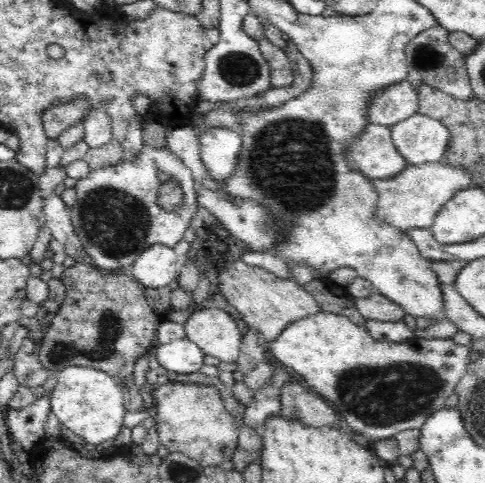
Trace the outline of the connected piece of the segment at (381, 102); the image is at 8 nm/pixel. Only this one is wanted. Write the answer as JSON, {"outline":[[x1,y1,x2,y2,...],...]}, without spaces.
{"outline":[[407,79,383,89,371,101,369,123,391,126,414,115,419,108,418,96]]}

